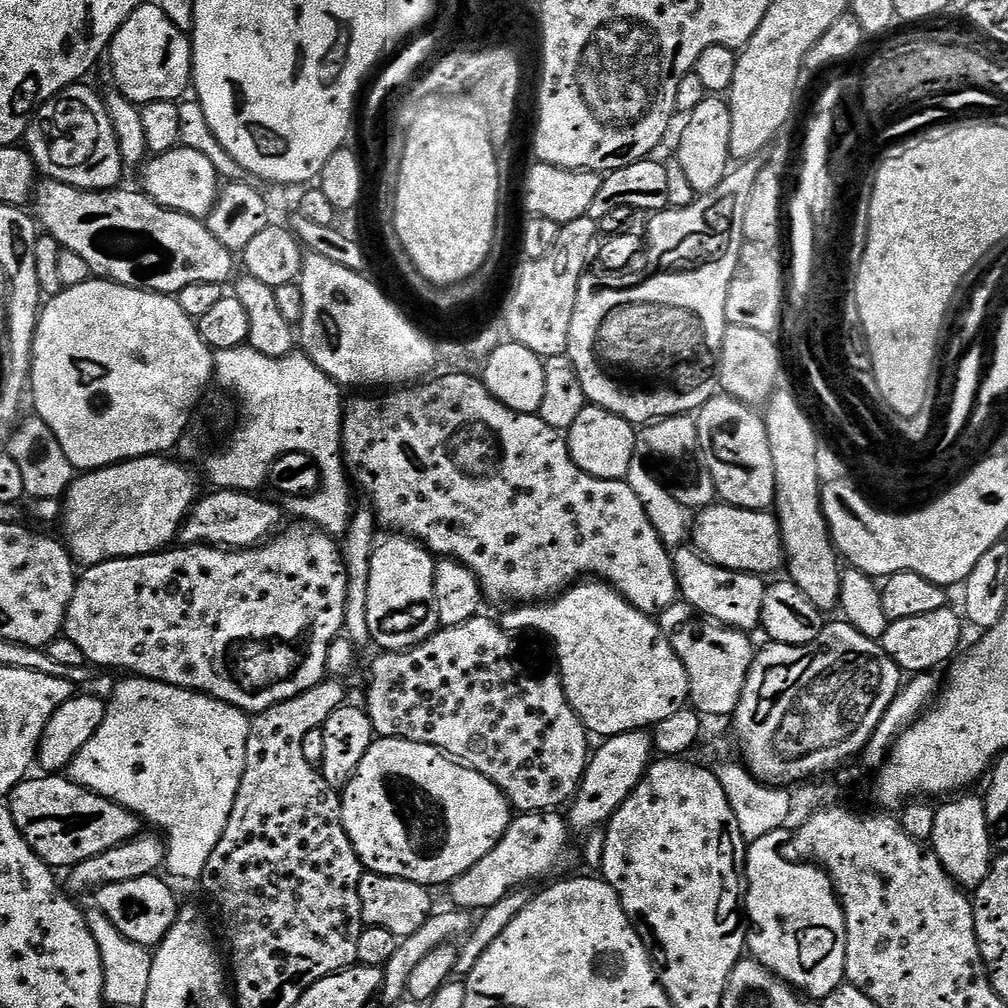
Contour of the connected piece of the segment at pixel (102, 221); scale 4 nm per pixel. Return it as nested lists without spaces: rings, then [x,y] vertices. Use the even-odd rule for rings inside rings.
[[[45,179],[43,183],[34,192],[34,216],[39,227],[58,241],[61,249],[80,255],[97,277],[138,290],[160,292],[164,296],[176,296],[186,290],[186,286],[194,286],[194,282],[227,285],[233,279],[234,254],[226,246],[222,246],[222,242],[218,242],[214,234],[210,234],[203,219],[163,208],[140,190],[89,190],[50,179]]]

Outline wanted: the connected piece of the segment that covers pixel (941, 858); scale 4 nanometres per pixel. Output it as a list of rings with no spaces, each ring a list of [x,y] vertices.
[[[968,794],[957,795],[944,802],[949,804],[941,803],[937,807],[930,847],[935,852],[938,862],[942,862],[946,874],[950,874],[961,888],[974,890],[984,881],[986,874],[990,874],[994,849],[988,833],[983,799],[979,795],[964,795]]]

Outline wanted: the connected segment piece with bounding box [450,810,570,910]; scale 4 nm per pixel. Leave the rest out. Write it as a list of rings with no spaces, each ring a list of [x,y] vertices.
[[[559,811],[525,812],[517,815],[509,824],[506,834],[466,874],[454,878],[450,885],[452,891],[451,907],[456,910],[483,910],[502,902],[517,888],[531,885],[531,880],[540,880],[548,876],[560,864],[564,851],[568,848],[570,825]]]

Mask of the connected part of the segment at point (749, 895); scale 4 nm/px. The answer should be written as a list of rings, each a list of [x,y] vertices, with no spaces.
[[[783,831],[771,832],[747,845],[746,920],[750,927],[746,948],[751,959],[775,972],[805,997],[823,998],[845,983],[844,909],[823,867],[780,856],[780,847],[786,844],[784,835]]]

